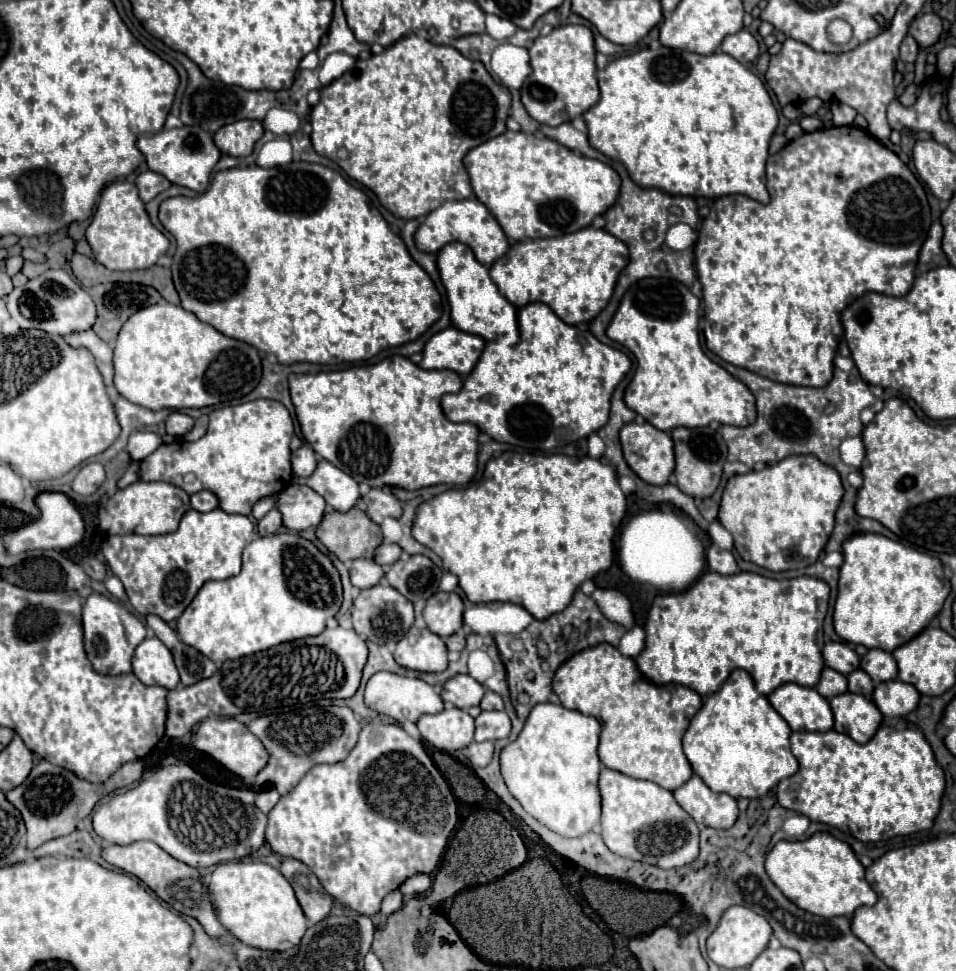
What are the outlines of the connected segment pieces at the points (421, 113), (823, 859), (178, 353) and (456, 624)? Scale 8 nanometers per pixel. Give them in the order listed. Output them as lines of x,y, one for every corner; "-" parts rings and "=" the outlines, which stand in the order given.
411,33
407,37
401,37
393,45
389,45
379,55
371,55
369,59
357,59
353,69
345,71
339,79
335,79
333,83
329,83
321,89
321,99
311,109
311,119
309,119
309,123
313,127
311,143
313,143
313,147
319,155
335,161
351,179
355,179
357,183
371,189
377,195
379,203
387,211
391,211
395,217
417,219
417,217
425,217
433,209
437,209
437,205
441,205
441,201
461,201
461,199
467,199
467,197
473,195
469,175
463,167
463,157
469,149
473,149
473,147
485,143
487,139
493,139
493,137
497,137
505,131
505,121
509,117
509,107
511,107
511,93
503,85
493,81
493,77
487,73
487,69
483,67
481,61
471,61
471,59
463,57
461,53
457,53
457,49
453,49
453,47
435,45
435,43
=
815,833
805,841
779,841
765,857
765,871
789,901
819,917
851,917
857,907
877,901
853,849
829,833
=
159,301
139,309
121,327
113,349
115,389
127,401
147,409
201,409
241,399
261,379
261,355
255,347
225,337
181,305
=
437,591
423,609
423,619
427,621
427,627
437,633
439,637
453,635
463,625
463,601
457,593
445,593

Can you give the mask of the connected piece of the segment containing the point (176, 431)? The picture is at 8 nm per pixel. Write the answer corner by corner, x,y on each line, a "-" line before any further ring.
173,411
167,421
165,421
165,427
167,427
167,433
173,435
173,437
183,437
187,431
191,431
193,427
193,417
185,415
185,413
179,413
179,411

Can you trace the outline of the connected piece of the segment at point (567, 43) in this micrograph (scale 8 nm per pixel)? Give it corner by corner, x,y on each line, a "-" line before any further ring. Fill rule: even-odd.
561,25
549,35
539,35
529,47
531,75
521,87
521,101
527,113
545,125
561,125
583,115
589,107
599,101
595,47
591,29
583,25

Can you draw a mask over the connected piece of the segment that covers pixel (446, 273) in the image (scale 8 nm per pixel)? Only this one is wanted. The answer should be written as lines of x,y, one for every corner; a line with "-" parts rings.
459,241
447,243
437,253
437,269
441,275
441,283
447,291
451,321
457,329
471,335
479,335
485,341
505,339
507,345
515,345
519,341
517,309
497,291
497,287
489,277
487,267
475,259
473,251
465,243
459,243

